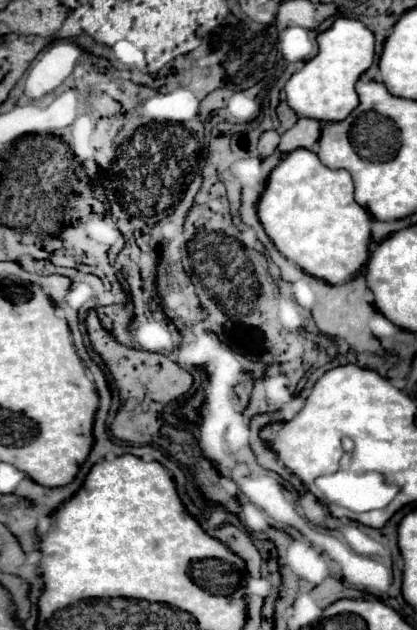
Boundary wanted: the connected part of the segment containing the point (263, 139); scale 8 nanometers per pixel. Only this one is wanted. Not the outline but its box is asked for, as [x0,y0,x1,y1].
[258,129,280,157]

